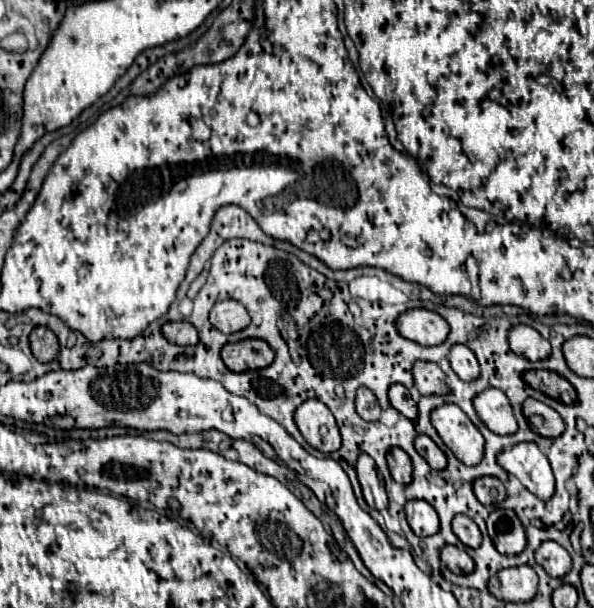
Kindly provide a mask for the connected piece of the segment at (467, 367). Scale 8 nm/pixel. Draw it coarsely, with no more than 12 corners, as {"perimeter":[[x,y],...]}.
{"perimeter":[[455,345],[449,361],[463,381],[479,377],[479,361],[467,345]]}

